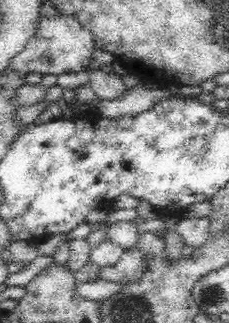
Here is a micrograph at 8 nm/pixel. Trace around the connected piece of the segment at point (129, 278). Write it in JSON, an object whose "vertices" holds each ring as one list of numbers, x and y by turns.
{"vertices":[[141,247,126,248,116,265,101,269,101,278,125,285,140,283,150,271,149,257]]}

